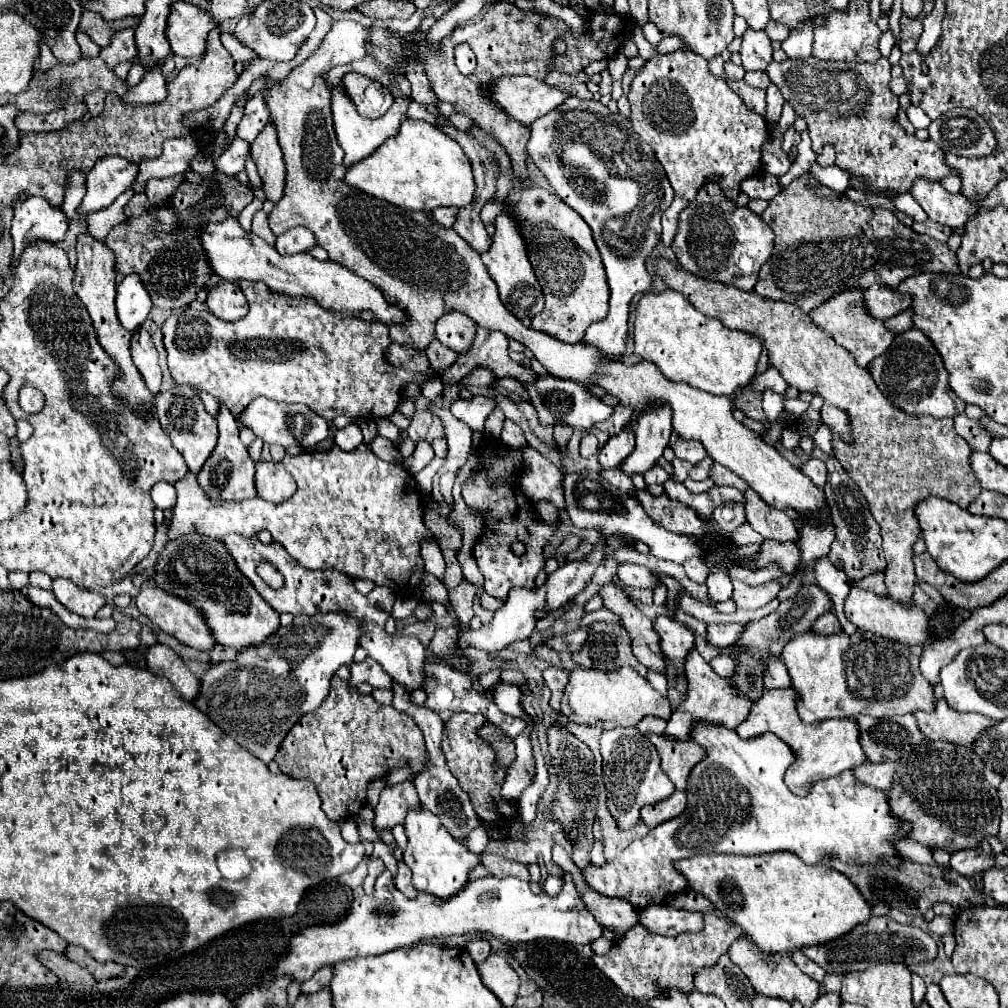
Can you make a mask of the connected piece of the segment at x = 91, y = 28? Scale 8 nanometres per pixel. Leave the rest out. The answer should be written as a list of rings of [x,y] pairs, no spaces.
[[[83,11],[83,17],[81,17],[81,31],[85,31],[99,47],[107,47],[113,33],[115,31],[121,31],[121,29],[127,29],[127,27],[137,27],[139,19],[137,17],[127,17],[127,19],[121,19],[121,21],[105,21],[103,17],[99,17],[99,13],[93,13],[93,11]]]

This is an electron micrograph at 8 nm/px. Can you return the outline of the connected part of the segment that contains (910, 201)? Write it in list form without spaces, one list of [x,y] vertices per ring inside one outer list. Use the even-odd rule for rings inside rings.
[[[901,193],[899,195],[899,201],[893,201],[895,207],[903,213],[907,213],[909,217],[913,217],[915,221],[925,221],[927,219],[927,213],[921,209],[921,205],[909,195],[909,193]]]

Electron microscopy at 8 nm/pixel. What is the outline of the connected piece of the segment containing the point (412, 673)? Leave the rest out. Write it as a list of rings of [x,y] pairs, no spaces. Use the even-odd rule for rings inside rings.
[[[227,535],[223,537],[223,543],[227,545],[231,557],[235,557],[235,563],[239,563],[239,569],[249,577],[253,587],[259,591],[259,595],[277,611],[277,613],[291,613],[293,617],[297,615],[327,615],[327,613],[341,613],[347,617],[353,617],[361,623],[361,637],[359,645],[367,651],[369,657],[373,657],[395,681],[409,689],[417,689],[423,685],[423,665],[427,661],[427,649],[415,639],[415,637],[395,637],[385,631],[385,621],[391,615],[391,601],[395,603],[395,595],[391,589],[375,587],[369,595],[361,595],[353,579],[347,577],[345,573],[339,573],[335,569],[325,569],[325,571],[309,571],[303,569],[279,543],[261,543],[257,537],[243,537],[243,535]],[[261,561],[271,563],[283,577],[285,585],[281,589],[269,587],[259,575],[257,575],[257,565]]]

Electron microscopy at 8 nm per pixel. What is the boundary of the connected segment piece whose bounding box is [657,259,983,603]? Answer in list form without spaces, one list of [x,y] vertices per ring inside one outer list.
[[[667,259],[659,261],[657,273],[671,289],[683,293],[685,299],[691,301],[703,315],[719,319],[729,329],[757,335],[769,349],[771,365],[779,369],[789,387],[799,393],[809,391],[823,397],[827,405],[835,405],[847,413],[851,441],[845,441],[839,433],[831,431],[831,455],[857,483],[881,527],[887,557],[885,583],[889,597],[899,603],[911,603],[915,589],[913,545],[921,537],[915,505],[927,497],[945,497],[947,501],[967,509],[969,503],[983,491],[975,471],[971,469],[971,447],[955,433],[953,419],[939,421],[927,415],[899,411],[877,389],[869,369],[859,367],[851,353],[835,345],[835,341],[827,337],[823,329],[813,325],[795,305],[763,301],[757,293],[743,293],[735,287],[699,281],[699,277],[691,277]]]

